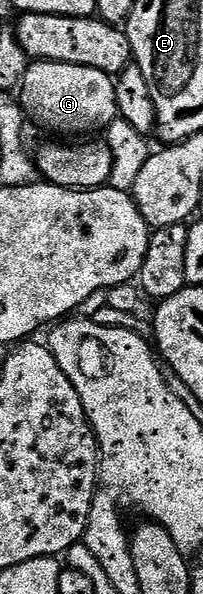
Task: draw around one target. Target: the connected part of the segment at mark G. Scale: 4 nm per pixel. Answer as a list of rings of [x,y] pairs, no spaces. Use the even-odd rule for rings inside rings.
[[[35,60],[33,64],[29,66],[26,70],[25,76],[22,77],[22,84],[20,86],[20,94],[22,93],[22,98],[20,98],[20,104],[23,109],[26,110],[27,114],[31,118],[34,117],[43,125],[46,129],[55,129],[58,133],[90,133],[86,135],[94,135],[97,129],[102,129],[105,125],[110,125],[113,121],[117,122],[119,120],[118,116],[118,104],[116,103],[116,91],[114,90],[115,78],[109,73],[100,71],[96,67],[84,67],[83,65],[73,65],[72,63],[60,63],[59,61],[40,61]]]

